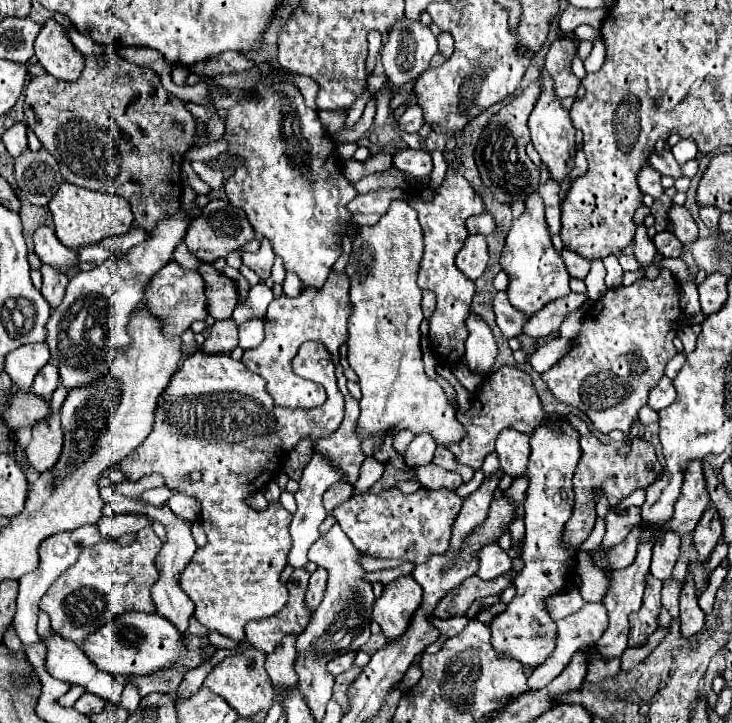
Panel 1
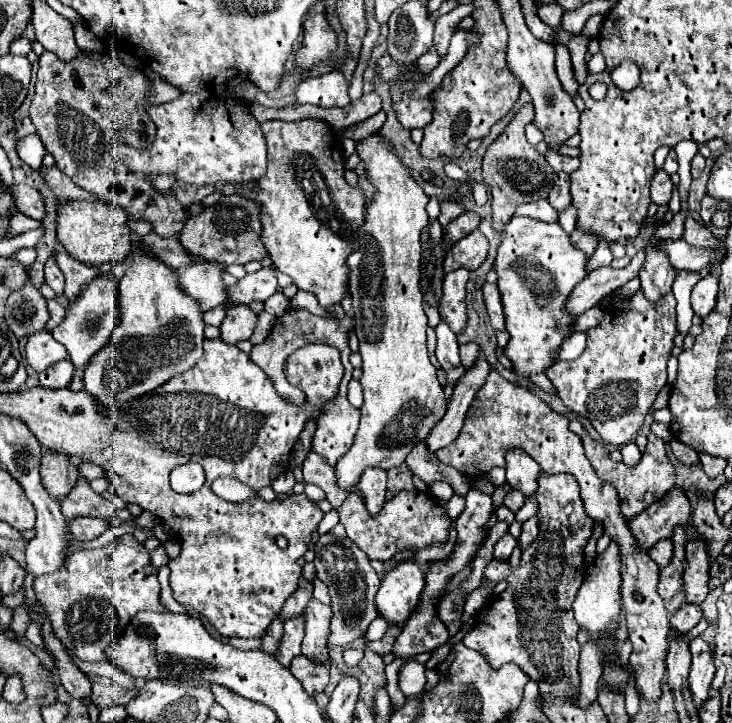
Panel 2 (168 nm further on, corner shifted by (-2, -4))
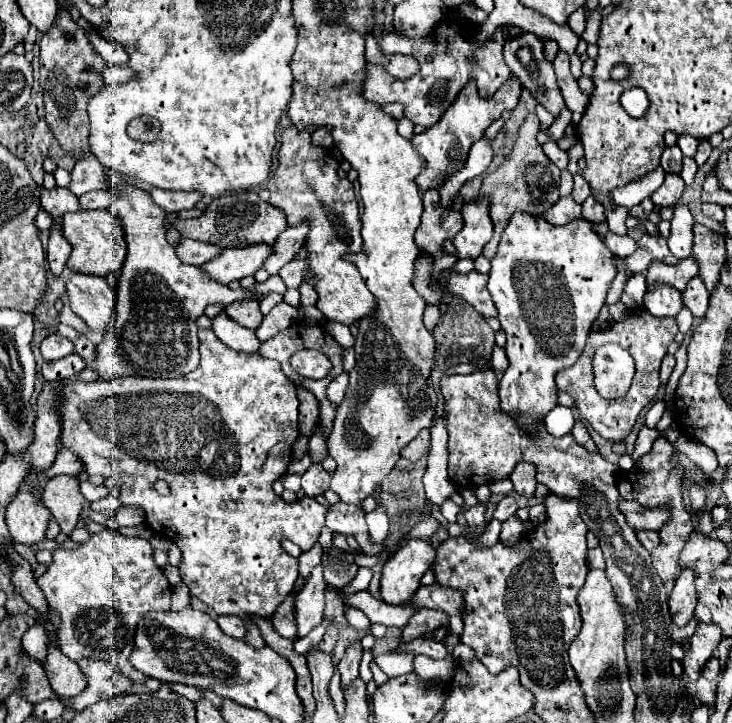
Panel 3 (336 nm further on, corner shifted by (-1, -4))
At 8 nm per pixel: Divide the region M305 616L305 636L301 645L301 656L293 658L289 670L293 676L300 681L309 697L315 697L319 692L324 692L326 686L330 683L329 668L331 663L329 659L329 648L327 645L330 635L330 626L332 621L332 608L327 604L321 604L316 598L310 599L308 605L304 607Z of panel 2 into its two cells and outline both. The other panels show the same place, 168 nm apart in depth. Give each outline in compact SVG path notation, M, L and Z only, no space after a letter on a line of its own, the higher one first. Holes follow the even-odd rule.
M316 598L310 599L304 607L305 636L301 645L301 656L316 664L329 663L327 645L332 621L332 608L321 604Z
M299 656L293 658L289 670L300 681L309 697L315 697L319 692L324 692L330 683L329 668L331 663L316 664L310 659Z

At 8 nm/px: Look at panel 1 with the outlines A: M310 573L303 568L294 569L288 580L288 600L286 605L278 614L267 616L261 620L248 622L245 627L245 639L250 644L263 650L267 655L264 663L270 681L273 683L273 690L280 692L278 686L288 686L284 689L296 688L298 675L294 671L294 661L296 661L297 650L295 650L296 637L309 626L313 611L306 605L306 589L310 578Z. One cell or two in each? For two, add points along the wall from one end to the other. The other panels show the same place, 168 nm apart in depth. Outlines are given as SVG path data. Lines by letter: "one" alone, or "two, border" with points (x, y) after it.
A: two, border (295, 637), (293, 635), (286, 635), (277, 647), (267, 655)

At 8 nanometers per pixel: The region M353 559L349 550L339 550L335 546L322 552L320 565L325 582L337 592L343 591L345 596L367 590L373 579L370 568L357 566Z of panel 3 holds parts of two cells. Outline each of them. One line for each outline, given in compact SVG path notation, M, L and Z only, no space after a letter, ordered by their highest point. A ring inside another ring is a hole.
M329 548L328 550L323 549L322 560L320 565L323 566L323 577L329 587L336 588L336 591L343 591L343 589L355 578L359 566L353 560L353 554L349 550L339 550L339 548Z
M360 567L355 575L355 578L353 578L353 580L343 589L343 594L345 594L345 596L350 596L361 590L367 590L370 581L373 579L372 571L367 567Z

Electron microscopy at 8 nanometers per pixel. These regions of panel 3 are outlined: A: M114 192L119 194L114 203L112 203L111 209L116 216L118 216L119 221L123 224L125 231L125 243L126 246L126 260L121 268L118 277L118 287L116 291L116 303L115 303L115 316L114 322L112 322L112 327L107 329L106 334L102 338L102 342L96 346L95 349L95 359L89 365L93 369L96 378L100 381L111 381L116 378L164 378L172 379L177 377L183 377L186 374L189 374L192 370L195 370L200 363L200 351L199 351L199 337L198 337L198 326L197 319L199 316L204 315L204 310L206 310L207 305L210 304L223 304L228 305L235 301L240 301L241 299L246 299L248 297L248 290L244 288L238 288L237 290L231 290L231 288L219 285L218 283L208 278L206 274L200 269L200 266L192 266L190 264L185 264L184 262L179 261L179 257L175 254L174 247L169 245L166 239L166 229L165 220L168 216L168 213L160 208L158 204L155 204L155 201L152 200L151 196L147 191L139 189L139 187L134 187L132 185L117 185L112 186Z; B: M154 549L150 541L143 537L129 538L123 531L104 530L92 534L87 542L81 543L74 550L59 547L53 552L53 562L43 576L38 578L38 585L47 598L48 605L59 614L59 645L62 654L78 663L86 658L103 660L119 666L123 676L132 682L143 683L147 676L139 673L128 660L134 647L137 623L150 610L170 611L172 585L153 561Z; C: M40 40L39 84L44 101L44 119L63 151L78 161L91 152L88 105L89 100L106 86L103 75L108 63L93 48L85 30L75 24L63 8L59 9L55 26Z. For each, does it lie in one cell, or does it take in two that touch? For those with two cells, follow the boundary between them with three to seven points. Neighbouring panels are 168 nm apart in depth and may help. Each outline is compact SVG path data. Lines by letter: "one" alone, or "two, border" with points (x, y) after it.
A: one
B: one
C: one

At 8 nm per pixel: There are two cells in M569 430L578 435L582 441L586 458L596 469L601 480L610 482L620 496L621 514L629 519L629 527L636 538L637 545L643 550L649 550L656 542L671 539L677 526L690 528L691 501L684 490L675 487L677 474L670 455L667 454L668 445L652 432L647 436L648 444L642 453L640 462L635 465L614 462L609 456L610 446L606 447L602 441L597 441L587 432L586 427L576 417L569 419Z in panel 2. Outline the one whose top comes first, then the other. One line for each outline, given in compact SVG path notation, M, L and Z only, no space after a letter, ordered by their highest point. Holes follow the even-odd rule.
M576 417L569 419L569 430L578 435L582 441L585 450L586 458L592 464L593 469L596 469L596 474L601 480L610 482L620 496L621 514L626 519L631 519L637 514L640 514L644 508L652 505L653 502L660 500L668 490L675 488L677 474L674 469L674 463L671 462L670 455L667 454L668 445L658 438L652 432L647 436L648 444L646 450L642 453L640 462L635 465L622 464L622 462L614 462L609 456L610 446L606 447L602 441L597 441L587 432L586 427Z
M675 487L668 490L663 498L629 519L629 527L637 545L647 551L659 540L671 539L677 526L690 528L690 504L690 498L684 490Z

